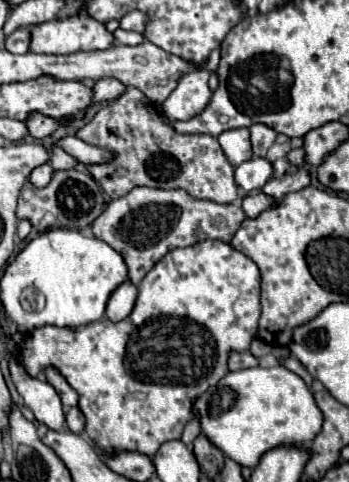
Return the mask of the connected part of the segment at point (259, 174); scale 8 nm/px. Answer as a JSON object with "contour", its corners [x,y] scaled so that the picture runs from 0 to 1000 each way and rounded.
{"contour":[[[725,326],[673,351],[673,376],[702,396],[748,392],[777,363],[782,363],[782,346],[777,334],[765,334],[759,326]]]}

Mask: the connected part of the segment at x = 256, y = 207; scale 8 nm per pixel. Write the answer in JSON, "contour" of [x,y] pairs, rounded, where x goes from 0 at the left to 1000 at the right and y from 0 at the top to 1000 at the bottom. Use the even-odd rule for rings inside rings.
{"contour":[[[754,396],[713,400],[696,409],[696,438],[713,454],[731,454],[742,442],[754,442],[788,425],[794,425],[794,417],[777,405],[759,405]]]}

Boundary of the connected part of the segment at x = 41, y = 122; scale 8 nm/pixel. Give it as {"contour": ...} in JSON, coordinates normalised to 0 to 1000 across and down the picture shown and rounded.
{"contour":[[[89,230],[89,234],[77,239],[77,247],[72,247],[72,259],[77,259],[77,268],[83,268],[83,276],[89,276],[95,284],[123,288],[123,284],[146,280],[146,276],[163,268],[163,247],[135,243],[135,239],[112,234],[112,230]]]}

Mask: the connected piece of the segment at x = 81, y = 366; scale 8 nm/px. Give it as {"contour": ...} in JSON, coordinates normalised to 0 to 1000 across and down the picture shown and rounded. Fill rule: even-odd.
{"contour":[[[576,500],[564,508],[547,508],[547,512],[524,512],[524,517],[501,517],[501,521],[484,521],[456,546],[444,546],[444,554],[410,575],[410,583],[393,591],[398,600],[398,612],[387,627],[387,641],[381,649],[341,666],[341,670],[324,670],[312,662],[289,662],[289,666],[272,666],[272,670],[255,670],[255,674],[238,674],[238,678],[158,678],[158,674],[123,674],[100,687],[89,687],[72,703],[72,712],[60,712],[60,753],[72,757],[77,774],[106,782],[106,774],[135,761],[135,757],[158,757],[175,778],[198,790],[198,799],[226,815],[226,849],[244,857],[249,865],[249,882],[244,882],[244,898],[255,902],[255,911],[278,923],[284,936],[301,936],[301,940],[318,940],[318,936],[341,936],[341,932],[358,932],[358,936],[393,936],[393,940],[410,940],[410,944],[427,944],[438,948],[444,936],[461,927],[461,919],[484,915],[484,911],[519,911],[519,898],[524,898],[524,886],[530,878],[547,869],[547,840],[553,832],[582,815],[593,811],[593,803],[628,795],[628,786],[639,786],[639,778],[650,778],[650,745],[656,745],[656,732],[668,728],[713,728],[713,716],[719,707],[731,703],[736,695],[736,670],[742,670],[742,654],[748,654],[748,624],[742,624],[742,608],[748,608],[748,566],[736,558],[736,550],[696,525],[673,521],[656,504],[639,504],[639,500]]]}

